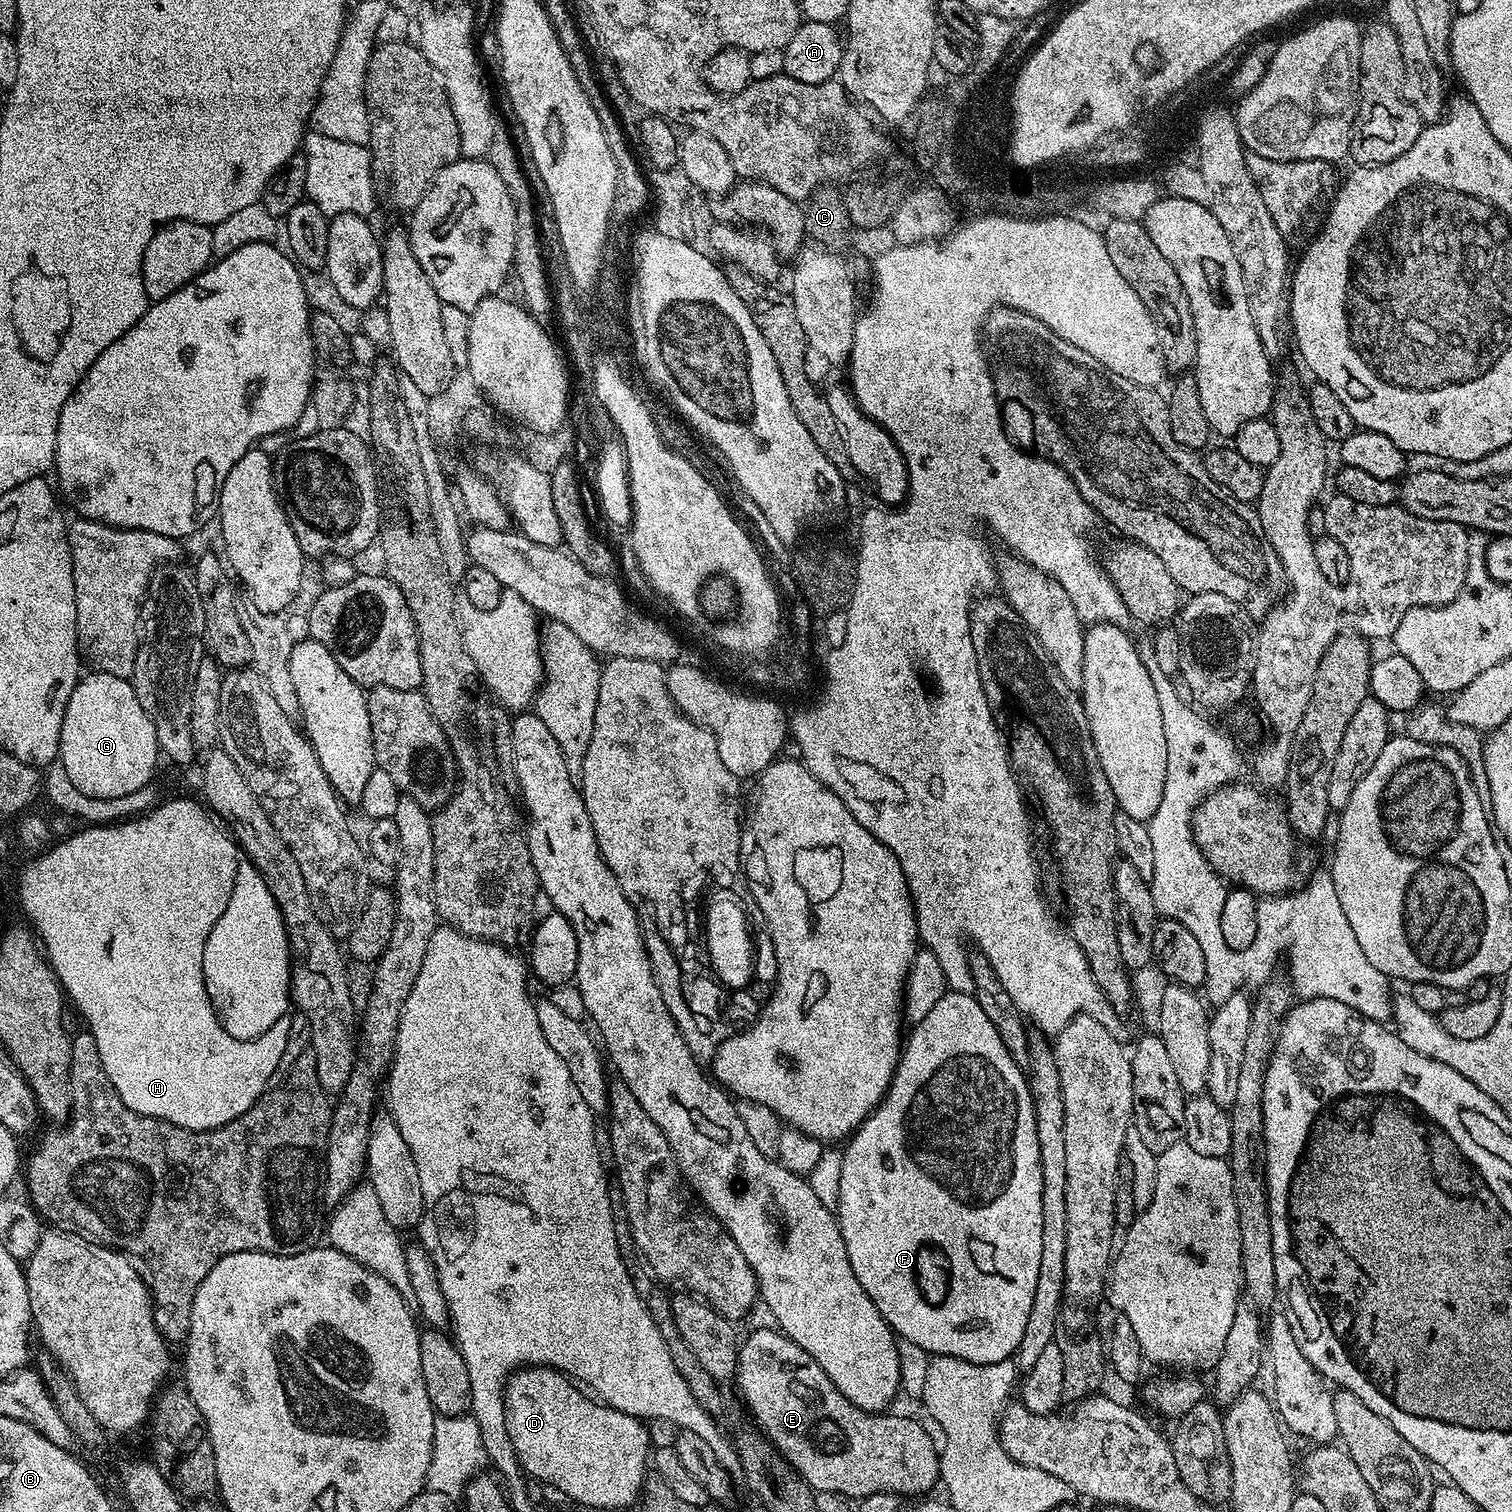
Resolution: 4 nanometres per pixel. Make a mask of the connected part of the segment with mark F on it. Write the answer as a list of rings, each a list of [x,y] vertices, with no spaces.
[[[964,990],[945,992],[942,998],[938,998],[938,1002],[934,1002],[930,1014],[926,1014],[920,1020],[915,1021],[913,1028],[916,1029],[909,1036],[907,1033],[906,1039],[903,1041],[900,1049],[900,1060],[896,1063],[888,1093],[880,1100],[880,1105],[848,1137],[840,1152],[842,1158],[842,1174],[838,1181],[840,1203],[836,1205],[834,1215],[840,1222],[840,1233],[842,1234],[842,1242],[846,1244],[850,1270],[854,1270],[854,1278],[858,1278],[858,1282],[862,1282],[862,1290],[866,1290],[870,1302],[874,1302],[874,1306],[878,1306],[882,1318],[900,1340],[917,1343],[922,1350],[932,1356],[953,1356],[954,1358],[965,1359],[966,1362],[970,1363],[984,1364],[1012,1360],[1018,1350],[1018,1342],[1022,1342],[1022,1333],[1026,1330],[1027,1315],[1030,1314],[1030,1305],[1034,1302],[1034,1286],[1038,1282],[1038,1265],[1042,1259],[1042,1162],[1040,1161],[1038,1134],[1034,1122],[1032,1091],[1028,1088],[1025,1069],[1019,1068],[1014,1062],[1014,1058],[1010,1058],[1010,1050],[1006,1050],[1006,1046],[1002,1046],[1002,1038],[998,1038],[998,1030],[994,1030],[990,1018],[986,1018],[986,1010],[982,1010],[982,1006],[976,1000],[975,995]]]

